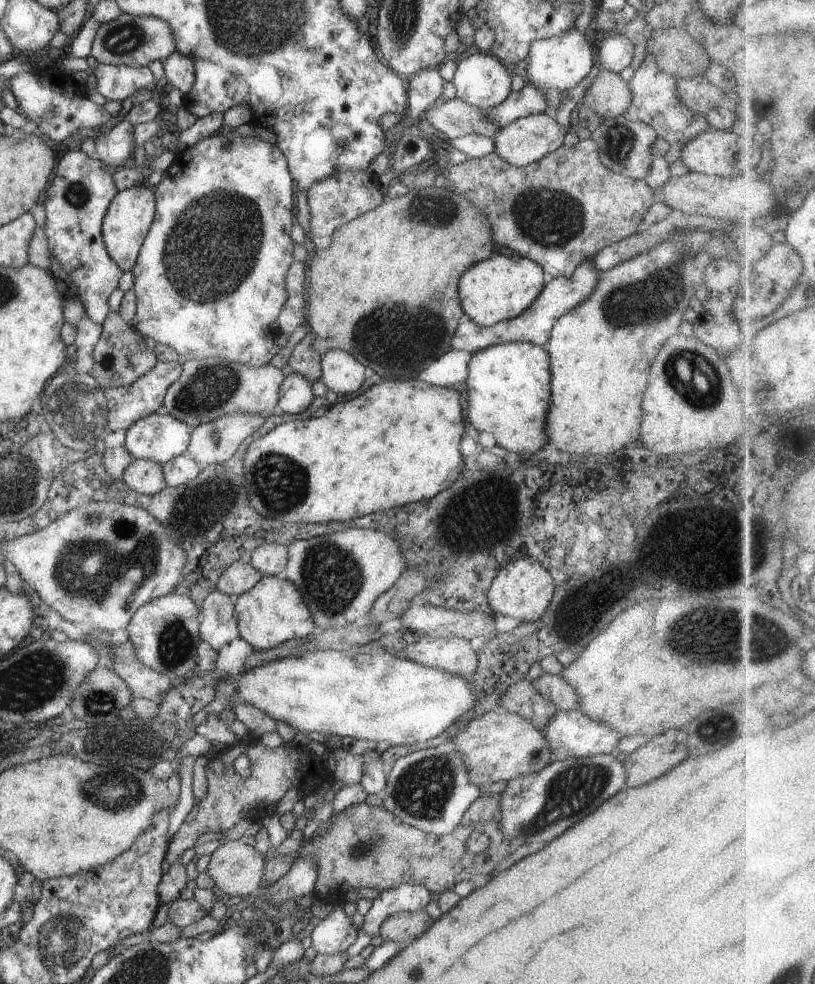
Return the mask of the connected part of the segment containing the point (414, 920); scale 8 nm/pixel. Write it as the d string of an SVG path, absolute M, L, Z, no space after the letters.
M425 910L397 912L382 923L379 936L384 941L405 942L408 937L421 935L433 922L433 918Z

